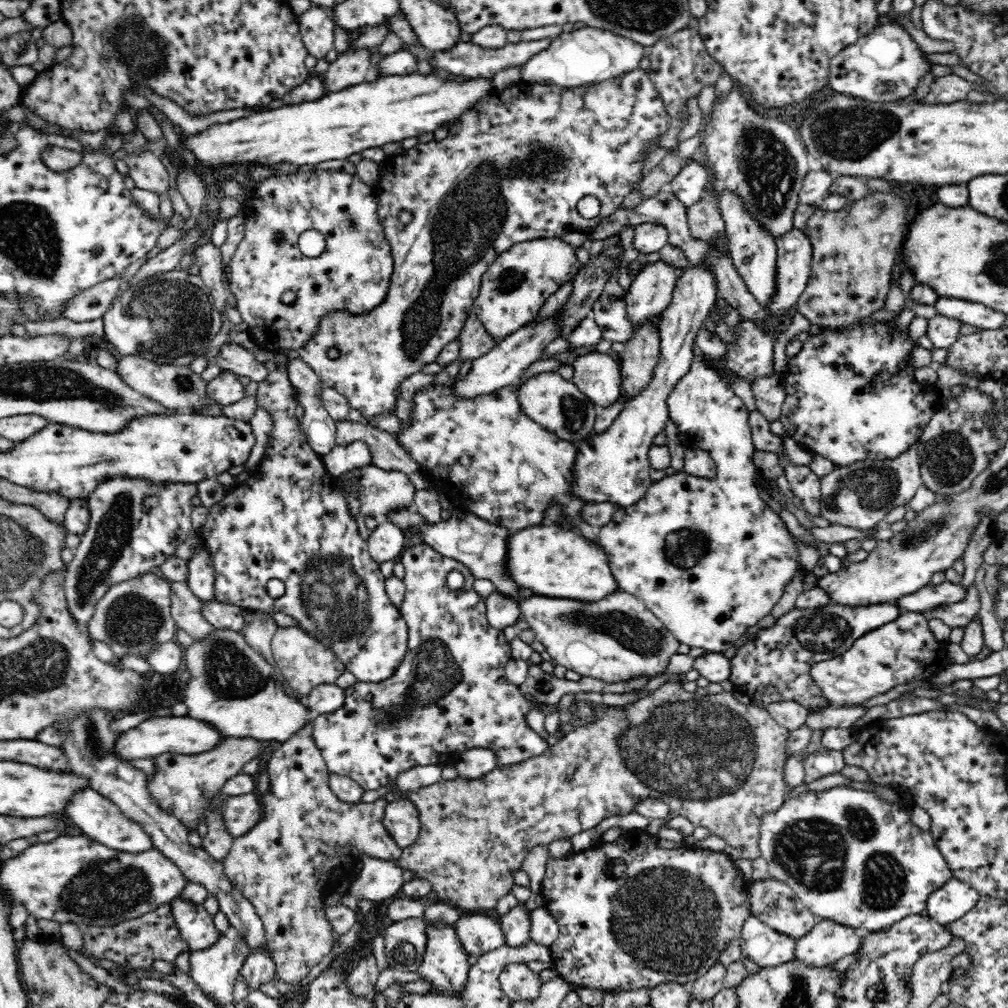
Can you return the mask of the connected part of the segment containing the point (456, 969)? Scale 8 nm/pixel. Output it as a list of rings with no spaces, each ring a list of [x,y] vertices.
[[[425,923],[427,932],[427,946],[423,957],[423,962],[416,970],[423,980],[430,981],[432,987],[426,993],[442,993],[442,995],[451,995],[459,993],[468,978],[468,971],[471,968],[469,964],[469,955],[464,946],[460,943],[454,925],[437,923],[434,925]]]

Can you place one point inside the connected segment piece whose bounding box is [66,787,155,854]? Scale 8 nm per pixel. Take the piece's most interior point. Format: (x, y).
(101, 820)

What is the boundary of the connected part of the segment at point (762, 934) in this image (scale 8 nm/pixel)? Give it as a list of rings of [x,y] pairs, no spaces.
[[[752,913],[740,934],[741,960],[748,958],[760,968],[780,966],[795,959],[796,938],[772,930]]]

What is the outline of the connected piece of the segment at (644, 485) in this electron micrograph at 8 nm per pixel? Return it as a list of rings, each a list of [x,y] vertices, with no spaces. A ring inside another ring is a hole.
[[[700,261],[680,271],[672,302],[660,314],[659,338],[661,356],[654,370],[653,380],[641,394],[623,400],[623,410],[601,434],[592,434],[577,443],[574,480],[570,492],[586,503],[611,502],[620,507],[636,504],[653,484],[650,479],[648,453],[654,436],[663,432],[669,418],[668,396],[679,380],[685,376],[694,360],[693,345],[696,334],[715,306],[718,283],[708,263]]]

